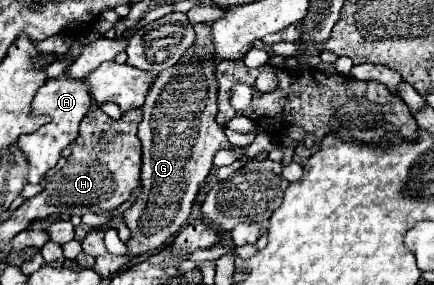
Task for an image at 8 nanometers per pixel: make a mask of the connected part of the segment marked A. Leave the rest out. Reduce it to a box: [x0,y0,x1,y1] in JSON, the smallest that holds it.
[17,76,91,184]

